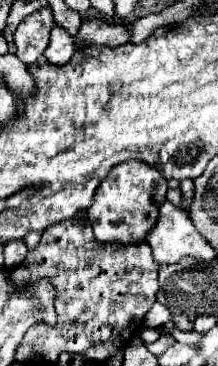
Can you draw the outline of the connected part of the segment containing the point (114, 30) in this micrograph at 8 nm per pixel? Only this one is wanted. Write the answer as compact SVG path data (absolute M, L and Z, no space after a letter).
M87 17L87 19L83 19L81 31L75 39L77 39L77 49L81 49L81 39L91 41L93 45L117 47L117 45L123 45L129 41L129 31L127 31L127 25L107 23L99 17Z

